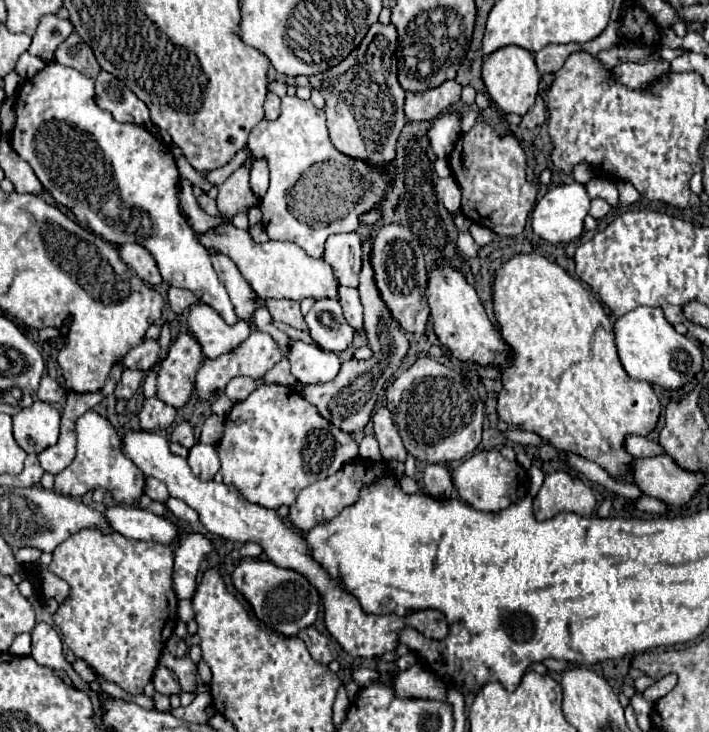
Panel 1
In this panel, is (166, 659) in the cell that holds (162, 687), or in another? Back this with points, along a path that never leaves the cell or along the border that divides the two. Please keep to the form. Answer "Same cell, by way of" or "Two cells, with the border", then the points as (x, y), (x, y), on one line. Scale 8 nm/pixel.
Two cells, with the border (160, 663), (163, 664), (163, 666), (166, 666), (174, 674), (174, 677), (176, 677), (178, 683), (180, 684), (180, 687), (182, 688), (182, 691)

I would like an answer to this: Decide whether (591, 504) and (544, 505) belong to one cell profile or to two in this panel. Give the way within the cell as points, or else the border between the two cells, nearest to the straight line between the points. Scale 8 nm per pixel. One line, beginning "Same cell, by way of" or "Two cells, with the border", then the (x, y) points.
Same cell, by way of (567, 501)

